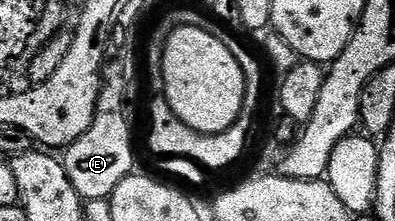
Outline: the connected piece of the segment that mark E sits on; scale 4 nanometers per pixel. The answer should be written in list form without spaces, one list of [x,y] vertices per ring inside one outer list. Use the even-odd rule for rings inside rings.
[[[104,109],[92,120],[82,137],[68,144],[62,162],[81,199],[108,199],[120,182],[133,174],[136,151],[132,148],[132,133],[133,128],[120,116],[119,110]]]

